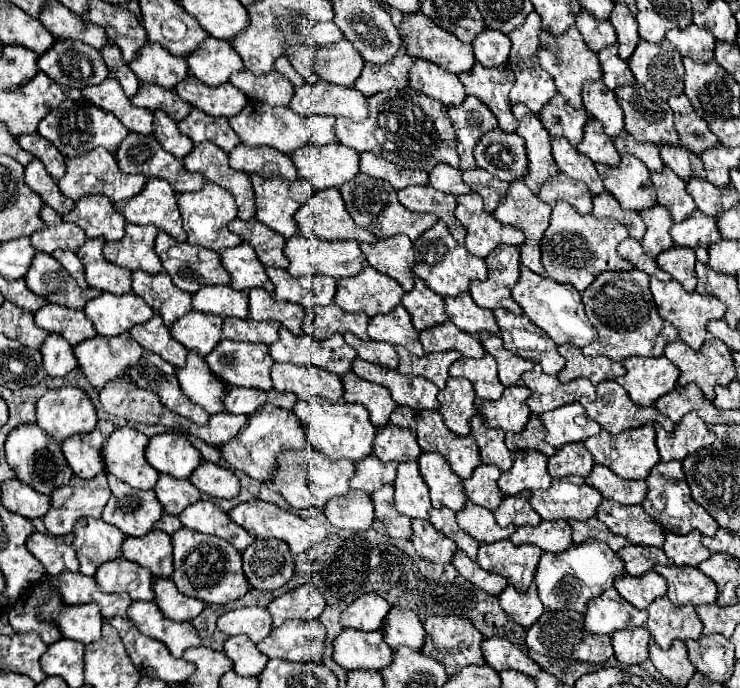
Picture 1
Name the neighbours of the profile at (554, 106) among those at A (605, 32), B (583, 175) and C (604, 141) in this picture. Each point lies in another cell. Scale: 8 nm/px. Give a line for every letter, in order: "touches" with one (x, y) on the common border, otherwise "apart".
A: apart
B: touches (566, 140)
C: touches (582, 133)

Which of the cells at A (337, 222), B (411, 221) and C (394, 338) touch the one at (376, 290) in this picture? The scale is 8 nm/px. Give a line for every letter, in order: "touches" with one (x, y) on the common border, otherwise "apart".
A: apart
B: apart
C: touches (387, 312)

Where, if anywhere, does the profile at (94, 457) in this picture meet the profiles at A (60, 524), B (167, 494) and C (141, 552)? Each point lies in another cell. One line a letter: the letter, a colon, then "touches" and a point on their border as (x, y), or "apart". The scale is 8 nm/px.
A: touches (89, 478)
B: apart
C: apart

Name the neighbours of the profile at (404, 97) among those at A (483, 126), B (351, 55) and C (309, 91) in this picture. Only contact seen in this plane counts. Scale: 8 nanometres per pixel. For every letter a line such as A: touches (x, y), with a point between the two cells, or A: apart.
A: touches (455, 136)
B: apart
C: touches (357, 121)

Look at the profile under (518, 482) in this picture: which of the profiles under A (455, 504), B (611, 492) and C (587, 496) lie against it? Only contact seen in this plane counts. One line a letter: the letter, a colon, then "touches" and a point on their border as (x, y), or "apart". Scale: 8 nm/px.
A: apart
B: apart
C: touches (544, 489)

